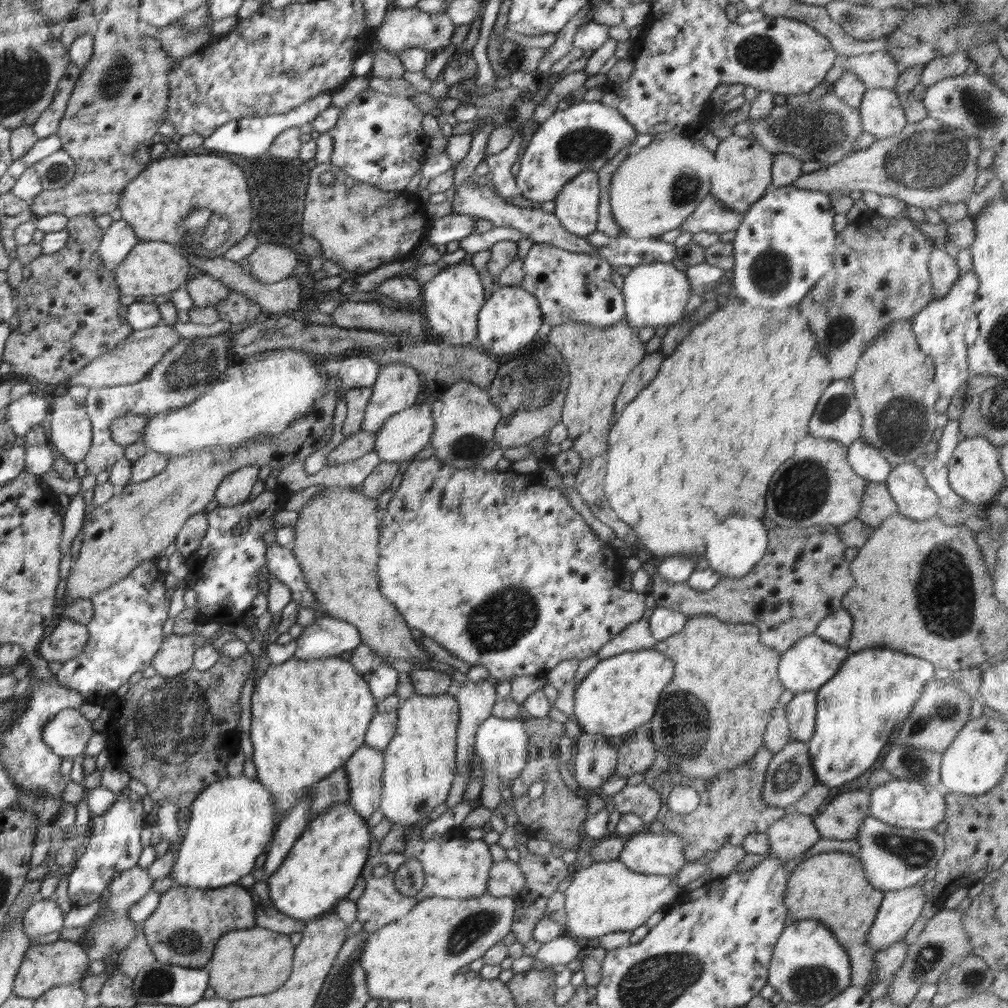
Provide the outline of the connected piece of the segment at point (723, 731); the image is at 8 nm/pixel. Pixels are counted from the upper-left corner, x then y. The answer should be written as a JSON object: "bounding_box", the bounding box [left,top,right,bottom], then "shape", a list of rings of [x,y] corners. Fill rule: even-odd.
{"bounding_box":[650,615,785,779],"shape":[[[694,615],[689,617],[684,628],[682,628],[680,632],[673,634],[670,638],[658,641],[655,644],[654,648],[658,652],[672,659],[674,663],[674,678],[672,678],[672,682],[664,688],[664,692],[660,694],[660,700],[658,700],[654,718],[652,718],[652,722],[650,722],[650,726],[652,726],[652,728],[650,728],[650,732],[652,732],[652,742],[654,742],[656,750],[662,752],[662,754],[668,758],[668,762],[670,762],[674,768],[677,768],[684,776],[697,776],[697,778],[701,779],[715,778],[715,776],[723,772],[731,771],[733,768],[748,762],[754,754],[758,752],[758,749],[763,746],[763,734],[766,724],[768,724],[768,721],[771,719],[772,709],[779,704],[778,698],[780,698],[780,694],[785,690],[785,686],[778,680],[777,672],[781,652],[764,646],[759,641],[759,636],[760,633],[756,624],[740,623],[737,625],[730,625],[724,621],[718,620],[718,618],[712,615]],[[736,718],[740,718],[740,728],[738,728],[738,730],[734,730],[734,720],[736,720]]]}

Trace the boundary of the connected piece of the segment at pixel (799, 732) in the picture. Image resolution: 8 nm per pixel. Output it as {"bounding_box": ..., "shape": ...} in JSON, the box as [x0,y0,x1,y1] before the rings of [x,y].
{"bounding_box":[785,691,817,741],"shape":[[[817,691],[795,693],[785,705],[785,713],[792,740],[808,741],[815,729]]]}

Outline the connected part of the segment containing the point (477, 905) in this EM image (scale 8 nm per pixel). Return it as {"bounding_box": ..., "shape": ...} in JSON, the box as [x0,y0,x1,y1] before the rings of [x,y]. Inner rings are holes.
{"bounding_box":[360,893,516,1000],"shape":[[[488,893],[462,900],[460,898],[426,898],[399,920],[374,933],[366,934],[360,964],[366,973],[369,995],[374,999],[412,1000],[426,988],[451,979],[458,969],[482,958],[492,946],[502,943],[511,931],[516,906],[510,896],[492,896]]]}

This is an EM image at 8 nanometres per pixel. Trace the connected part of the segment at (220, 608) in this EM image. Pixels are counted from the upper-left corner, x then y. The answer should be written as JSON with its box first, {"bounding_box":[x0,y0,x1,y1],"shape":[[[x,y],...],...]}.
{"bounding_box":[187,485,288,624],"shape":[[[280,485],[274,489],[263,491],[254,501],[247,500],[234,506],[219,505],[214,510],[207,513],[207,532],[202,539],[202,543],[187,559],[189,574],[187,579],[188,588],[198,593],[197,605],[192,610],[196,614],[198,623],[217,622],[218,624],[240,624],[243,622],[247,612],[249,612],[252,601],[256,598],[260,588],[256,584],[259,580],[267,580],[269,573],[266,566],[265,554],[267,548],[264,535],[267,532],[276,532],[274,515],[280,510],[285,510],[288,500],[287,494]]]}

